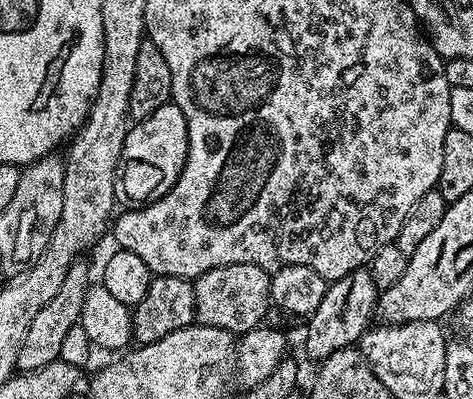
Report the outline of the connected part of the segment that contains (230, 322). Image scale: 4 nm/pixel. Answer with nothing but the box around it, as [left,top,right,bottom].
[194,263,272,335]

